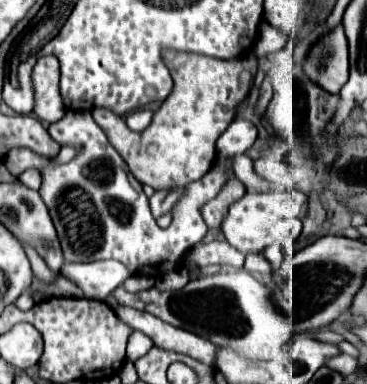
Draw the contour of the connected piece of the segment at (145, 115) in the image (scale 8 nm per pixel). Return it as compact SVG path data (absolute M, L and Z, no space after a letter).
M135 110L135 112L131 112L131 114L125 116L127 126L129 126L131 130L135 130L135 132L145 130L145 128L149 126L151 118L153 118L153 112L151 112L151 110Z

